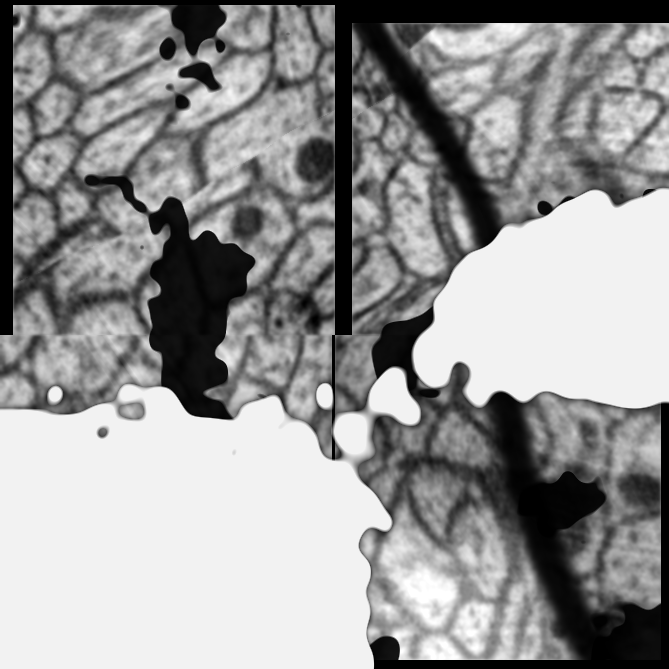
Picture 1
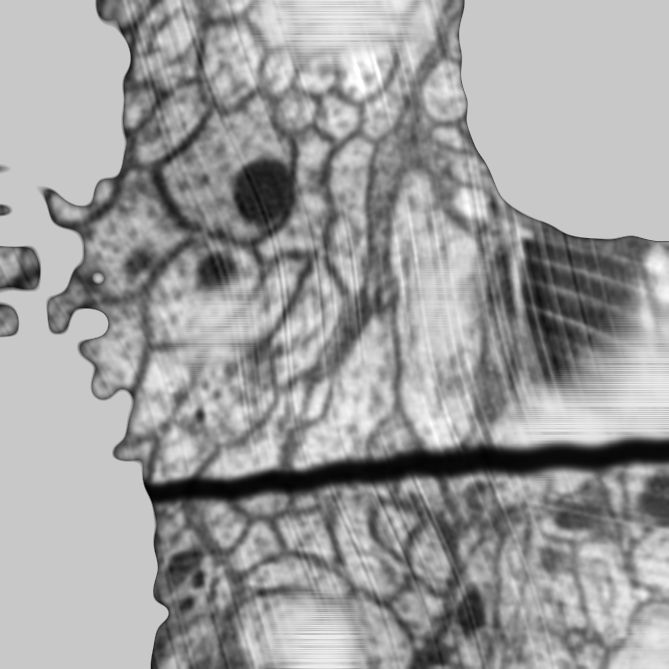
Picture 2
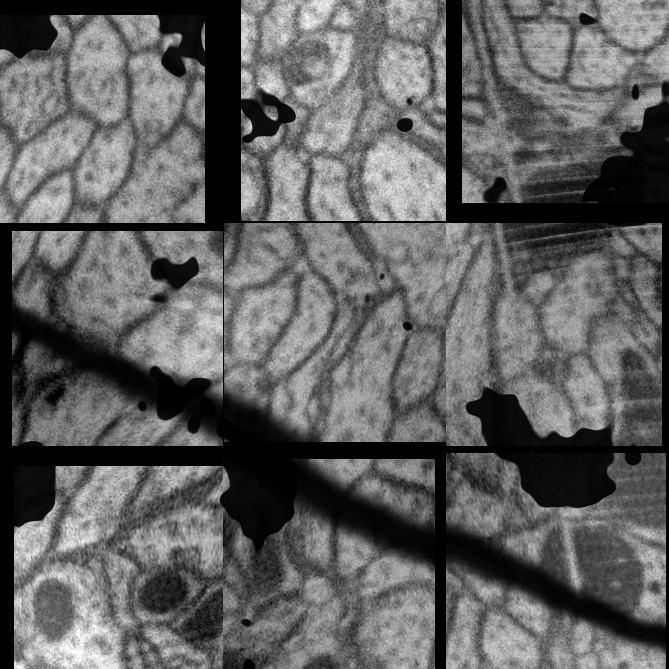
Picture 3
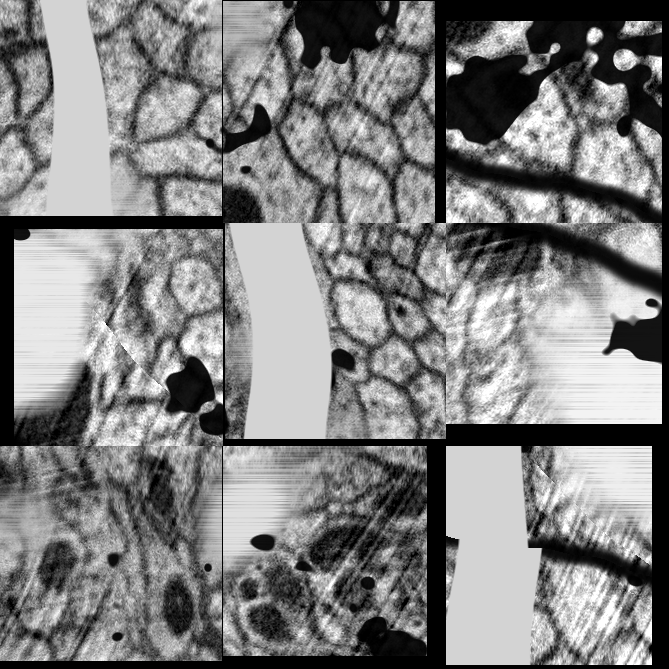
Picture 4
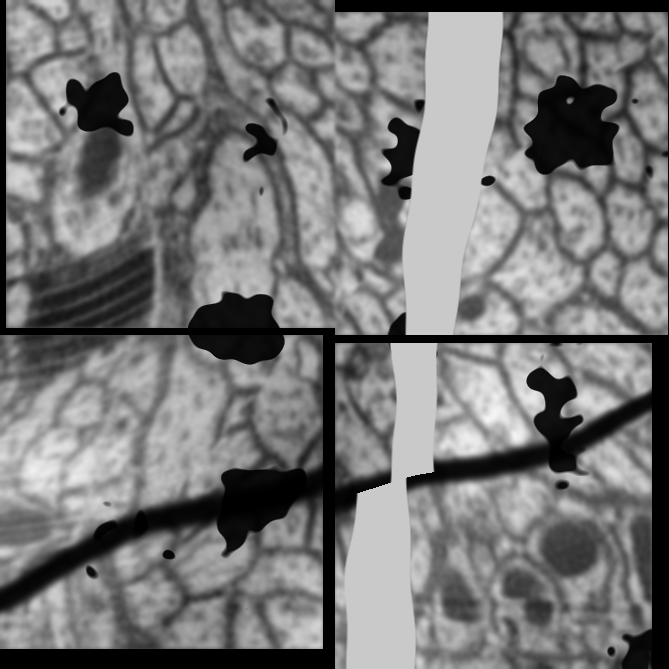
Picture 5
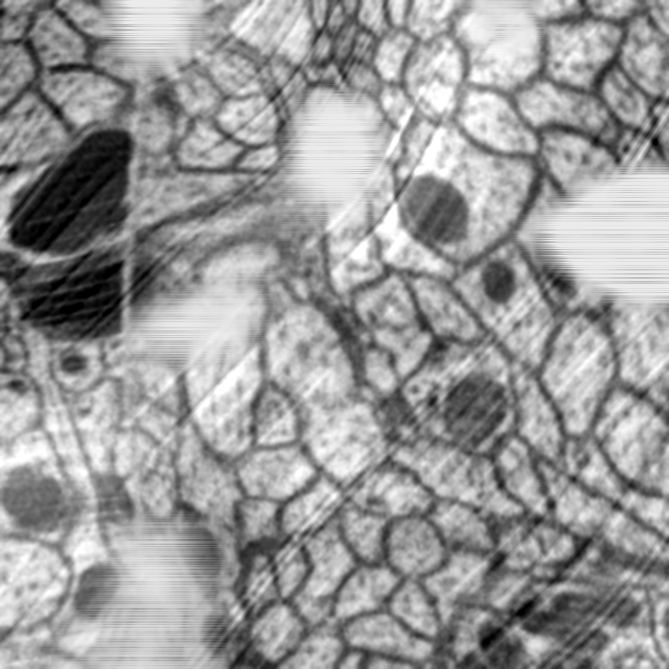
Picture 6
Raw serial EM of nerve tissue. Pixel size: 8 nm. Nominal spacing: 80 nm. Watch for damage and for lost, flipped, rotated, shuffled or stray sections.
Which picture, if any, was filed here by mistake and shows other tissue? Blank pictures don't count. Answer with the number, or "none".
none

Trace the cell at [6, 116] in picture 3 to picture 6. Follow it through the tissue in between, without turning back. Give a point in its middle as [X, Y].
[579, 50]

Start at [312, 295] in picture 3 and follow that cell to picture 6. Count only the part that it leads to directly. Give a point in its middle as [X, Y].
[387, 308]

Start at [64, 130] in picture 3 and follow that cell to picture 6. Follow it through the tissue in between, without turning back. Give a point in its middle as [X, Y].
[542, 105]

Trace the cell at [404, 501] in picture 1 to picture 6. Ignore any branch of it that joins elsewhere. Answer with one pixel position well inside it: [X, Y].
[330, 560]

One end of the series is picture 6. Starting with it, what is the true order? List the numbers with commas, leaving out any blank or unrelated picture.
6, 4, 2, 5, 1, 3

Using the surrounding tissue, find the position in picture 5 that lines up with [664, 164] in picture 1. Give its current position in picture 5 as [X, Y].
[23, 144]

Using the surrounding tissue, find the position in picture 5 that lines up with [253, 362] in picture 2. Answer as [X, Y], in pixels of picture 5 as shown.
[372, 365]

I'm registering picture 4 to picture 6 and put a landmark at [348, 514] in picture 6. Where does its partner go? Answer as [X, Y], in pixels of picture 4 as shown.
[156, 23]

